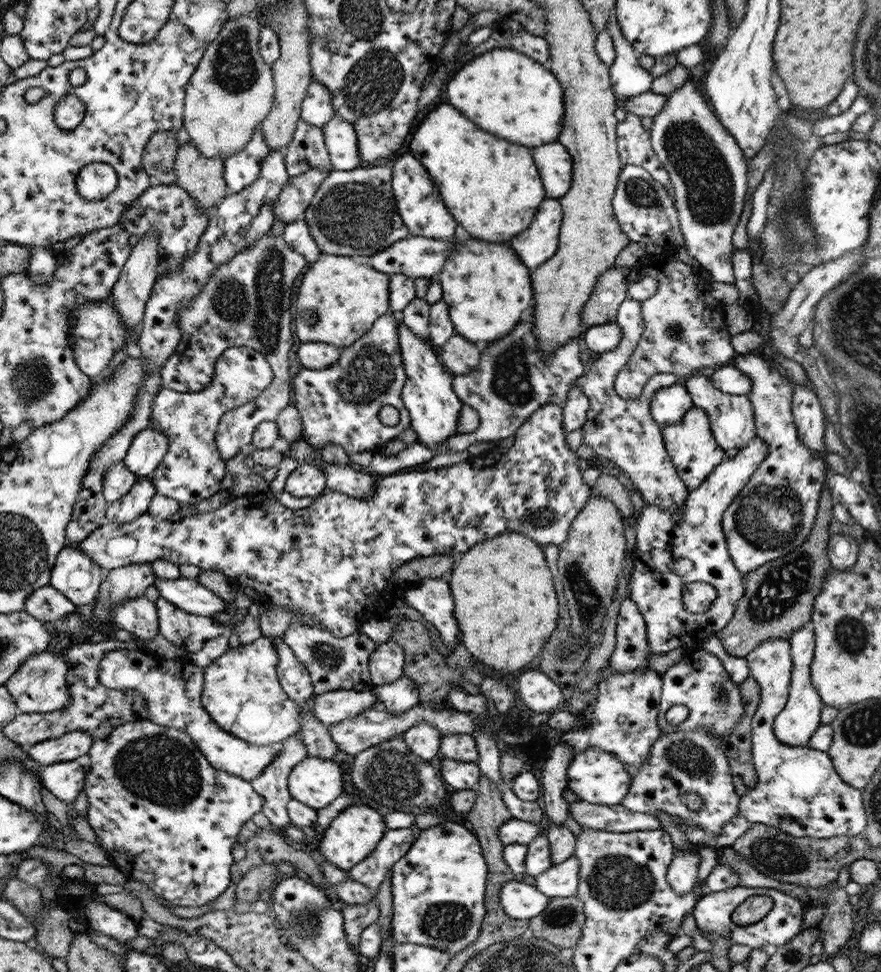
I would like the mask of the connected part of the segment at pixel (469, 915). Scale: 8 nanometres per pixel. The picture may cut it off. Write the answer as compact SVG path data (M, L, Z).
M444 821L420 831L408 853L392 869L391 937L397 943L422 944L456 955L480 934L484 919L488 868L478 838L467 824Z

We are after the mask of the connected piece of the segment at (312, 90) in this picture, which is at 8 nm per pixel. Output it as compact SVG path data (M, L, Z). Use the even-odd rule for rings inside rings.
M312 80L301 106L301 118L322 129L334 115L332 94L329 93L328 87Z

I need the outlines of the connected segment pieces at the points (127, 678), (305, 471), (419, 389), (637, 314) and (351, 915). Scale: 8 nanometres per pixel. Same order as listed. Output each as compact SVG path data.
M124 649L106 653L100 666L100 681L106 687L112 690L132 689L139 692L148 713L148 720L160 726L187 732L200 747L202 754L218 770L254 780L265 772L265 768L283 749L284 742L258 746L222 730L201 705L205 679L203 668L188 659L166 659L147 650Z
M304 464L293 470L286 479L284 491L297 498L320 497L327 485L325 470Z
M392 312L392 315L398 319L400 350L407 377L400 398L409 411L410 427L418 436L419 443L431 449L438 449L439 453L445 452L444 442L450 440L450 436L458 435L456 426L464 406L454 393L452 387L454 376L448 374L444 366L438 362L438 355L434 349L403 324L400 312Z
M626 297L618 307L616 321L623 330L623 337L618 348L610 352L596 355L587 365L586 373L574 380L574 387L578 387L590 401L587 411L587 420L582 429L583 443L590 446L594 454L608 458L614 462L621 471L628 474L634 487L642 494L647 505L658 506L660 510L672 510L681 513L682 505L688 498L688 487L678 476L676 467L662 438L662 426L654 422L650 411L650 400L654 394L666 387L677 384L678 377L674 374L656 374L650 377L640 397L624 400L617 397L614 381L617 373L630 360L635 346L636 334L643 330L643 312L641 302Z
M374 894L372 901L366 905L340 906L343 912L346 938L351 946L359 946L364 930L372 923L376 923L380 916L375 898Z

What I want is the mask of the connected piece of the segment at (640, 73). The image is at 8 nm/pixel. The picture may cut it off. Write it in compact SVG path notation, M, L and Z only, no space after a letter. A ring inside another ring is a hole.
M614 10L607 23L608 32L616 51L615 61L609 68L610 82L618 99L627 99L650 91L653 76L639 65L640 56L623 37Z

